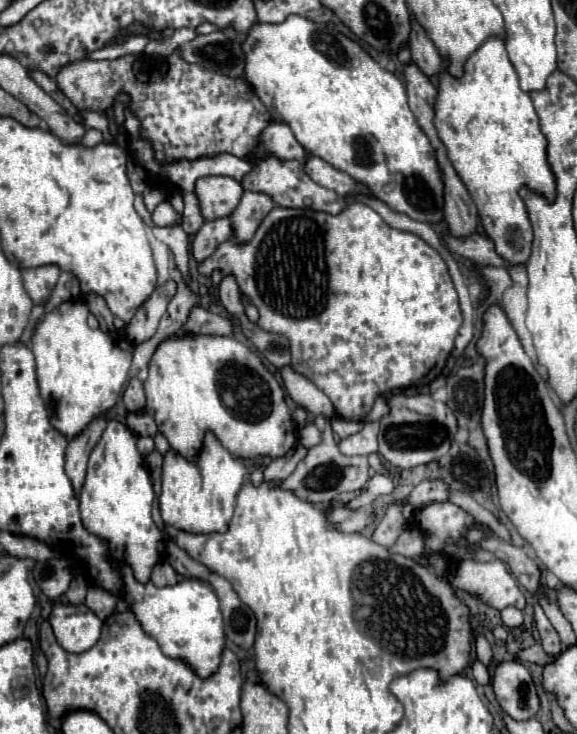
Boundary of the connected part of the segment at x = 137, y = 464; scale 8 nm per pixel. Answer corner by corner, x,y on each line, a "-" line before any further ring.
108,421
108,427
104,429
100,441
90,453
88,459
88,471
84,485
80,489
80,515
82,523
90,533
96,533
98,537
104,537
108,545
112,545
112,555
118,561
124,561
132,567
134,575
138,581
150,581
152,567
164,557
164,539
162,531
154,525
152,521
152,501
154,501
154,489
152,489
152,479
146,469
146,461
140,455
136,447
136,433
128,429
128,425
120,421

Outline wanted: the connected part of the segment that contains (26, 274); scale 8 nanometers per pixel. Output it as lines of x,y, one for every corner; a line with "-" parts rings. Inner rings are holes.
42,265
42,267
30,267
22,269
24,287
34,303
42,303
50,299
50,293
58,281
60,267
58,265

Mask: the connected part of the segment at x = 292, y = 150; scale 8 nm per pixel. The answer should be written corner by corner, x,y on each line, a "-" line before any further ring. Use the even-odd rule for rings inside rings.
270,123
268,129
264,129
264,133
260,135
260,145
258,145
258,149
256,149
256,155
258,155
258,157
264,157
264,155
268,155
268,153
272,153
272,155
276,155
276,157
280,157
280,159
296,159
296,161
300,161
300,163
306,163
306,161
308,161
308,151
294,139
294,133
292,133
290,127
284,125
284,123

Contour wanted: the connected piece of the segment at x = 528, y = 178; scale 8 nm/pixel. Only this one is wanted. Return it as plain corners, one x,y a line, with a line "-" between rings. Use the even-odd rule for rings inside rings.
490,37
478,51
470,55
464,65
464,75
460,79
452,77
446,71
448,61
442,61
444,71
440,73
440,89
436,97
436,131
442,139
448,159
462,183
466,185
472,201
478,209
482,227
486,235
492,239
496,253
506,261
506,265
524,265
530,259
532,249
532,225
528,219
528,211
524,199
520,197
520,189
526,187
538,195
544,195
548,203
556,199
556,177
548,165
546,157
546,137
540,131
538,115
532,107
532,99
518,85
518,75
508,59
504,41
498,37

